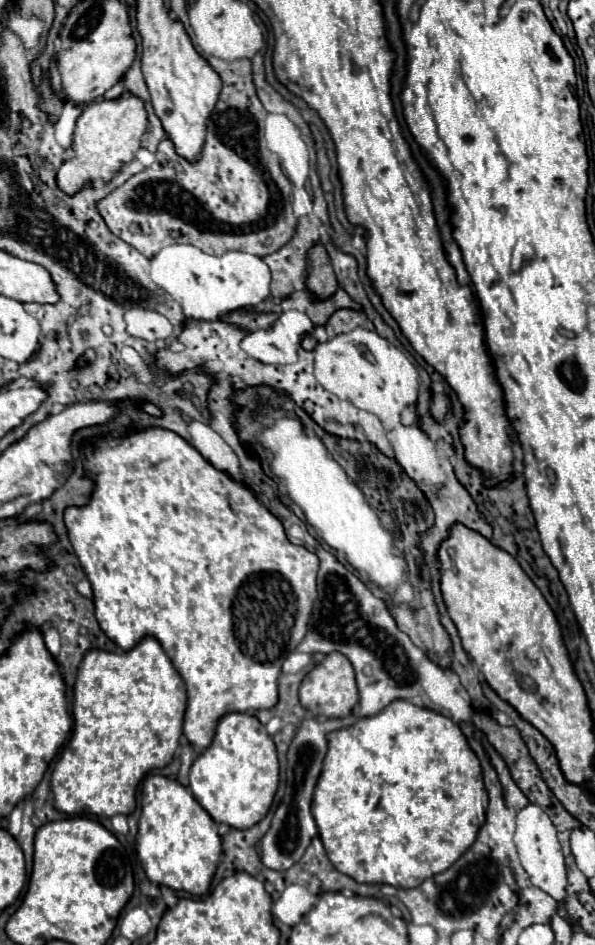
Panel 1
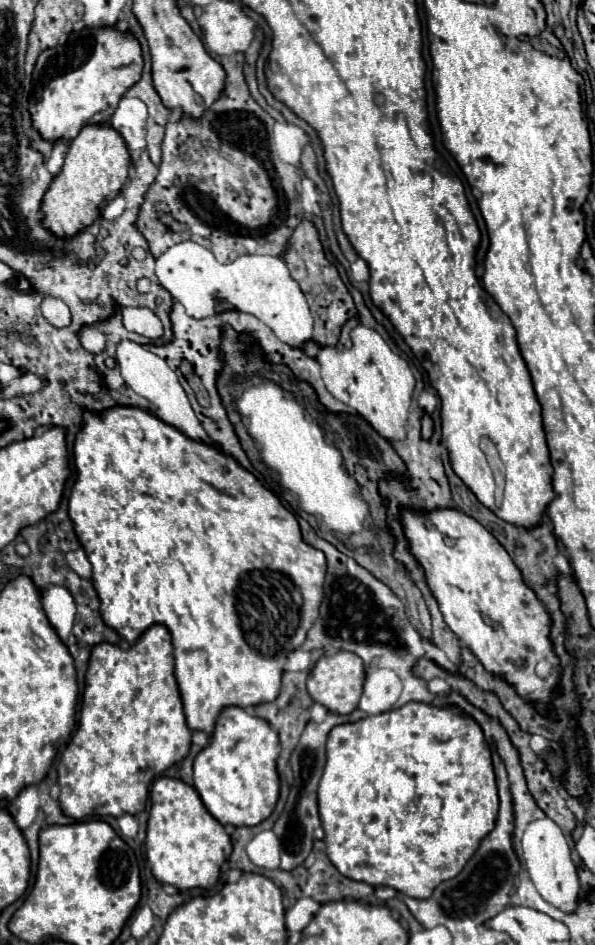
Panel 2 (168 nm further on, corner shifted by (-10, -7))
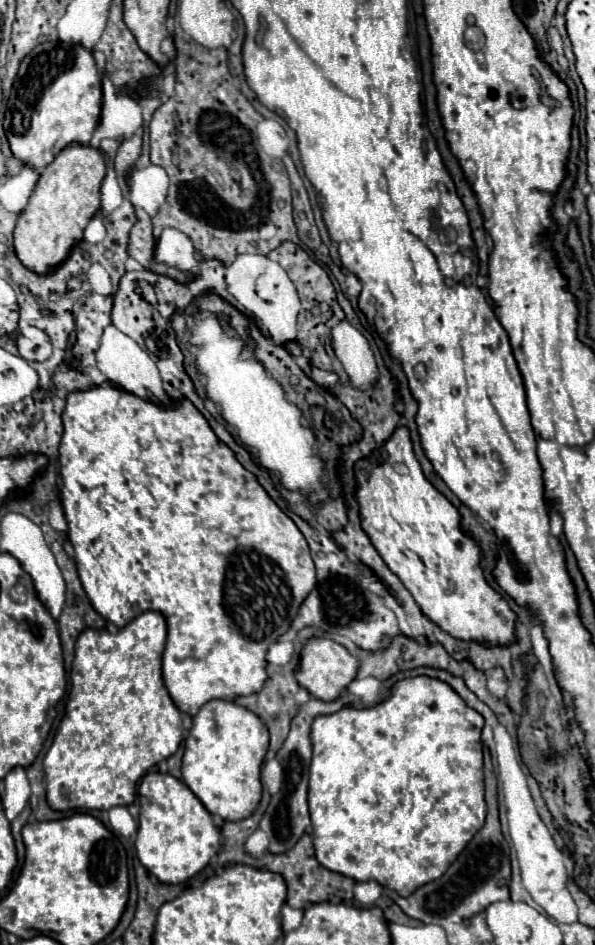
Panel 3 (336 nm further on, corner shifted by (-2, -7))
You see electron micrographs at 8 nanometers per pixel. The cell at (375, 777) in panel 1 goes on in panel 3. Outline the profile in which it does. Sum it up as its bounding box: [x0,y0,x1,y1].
[308,676,486,896]

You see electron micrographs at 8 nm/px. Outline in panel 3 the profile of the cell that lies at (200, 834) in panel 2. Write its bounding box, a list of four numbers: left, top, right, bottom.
[136,772,220,884]

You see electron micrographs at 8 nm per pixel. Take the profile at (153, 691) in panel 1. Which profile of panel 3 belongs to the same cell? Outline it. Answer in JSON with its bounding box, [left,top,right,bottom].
[44,612,182,810]

